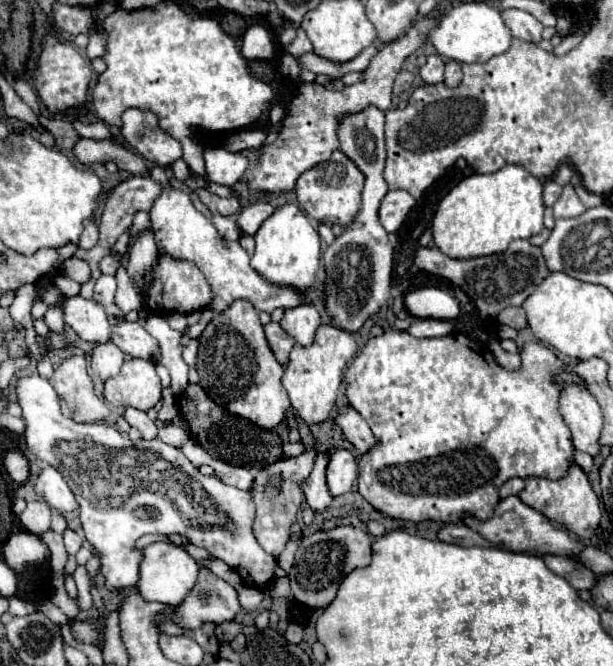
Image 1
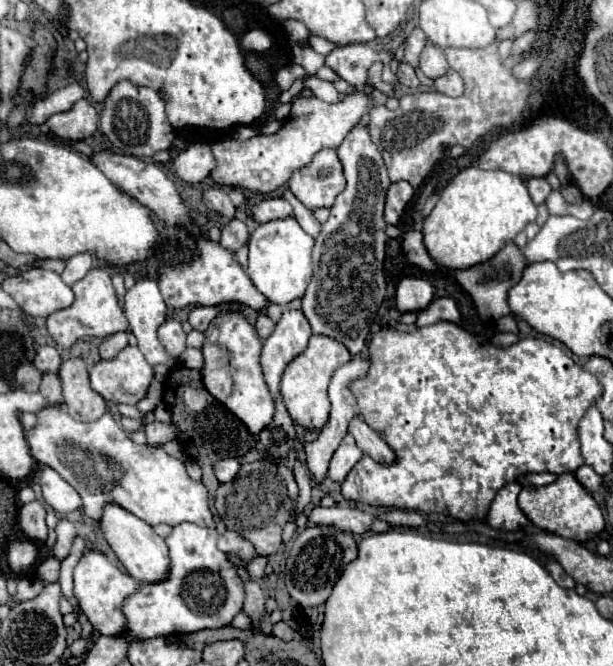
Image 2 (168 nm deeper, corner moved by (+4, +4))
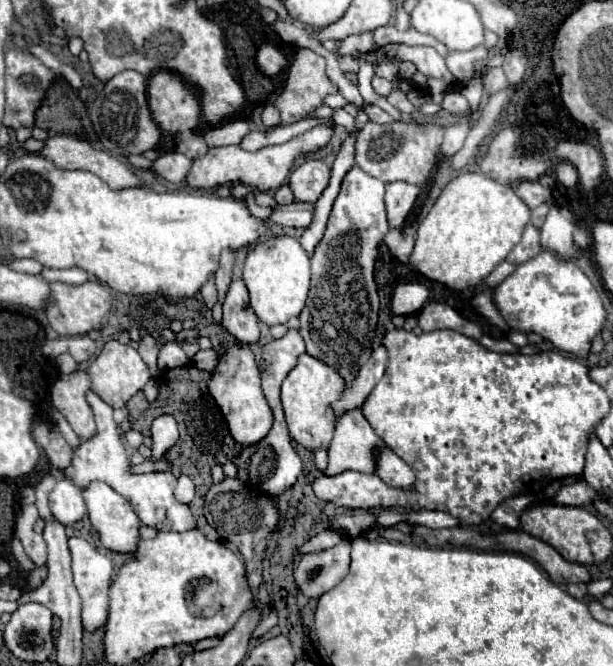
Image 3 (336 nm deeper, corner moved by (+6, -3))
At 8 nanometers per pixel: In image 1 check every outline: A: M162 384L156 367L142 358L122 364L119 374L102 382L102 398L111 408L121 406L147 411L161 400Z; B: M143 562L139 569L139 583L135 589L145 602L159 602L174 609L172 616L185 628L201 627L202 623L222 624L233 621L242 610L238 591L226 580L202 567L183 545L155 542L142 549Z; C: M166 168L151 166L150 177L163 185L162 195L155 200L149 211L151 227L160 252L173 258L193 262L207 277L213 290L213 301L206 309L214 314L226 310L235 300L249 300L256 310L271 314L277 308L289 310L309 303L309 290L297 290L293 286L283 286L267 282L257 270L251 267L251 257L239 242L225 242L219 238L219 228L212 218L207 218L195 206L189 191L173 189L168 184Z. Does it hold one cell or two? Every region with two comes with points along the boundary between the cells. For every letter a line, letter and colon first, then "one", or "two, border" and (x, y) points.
A: one
B: two, border (202, 567), (196, 583), (188, 595), (173, 608)
C: one

